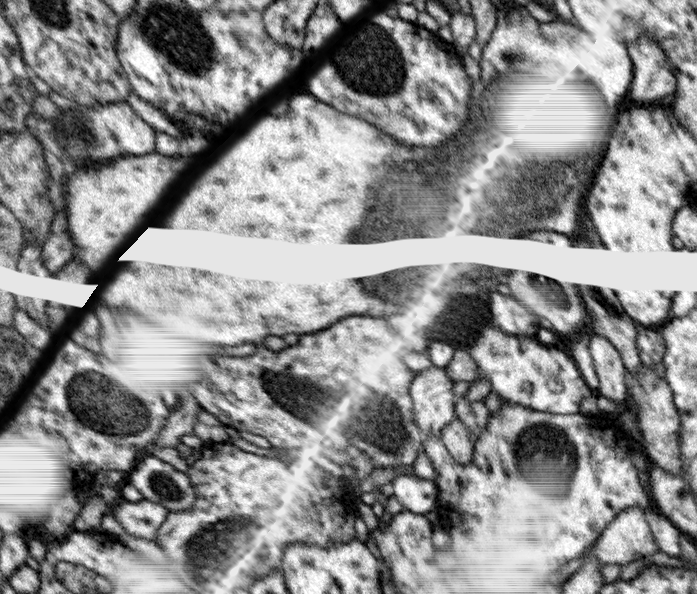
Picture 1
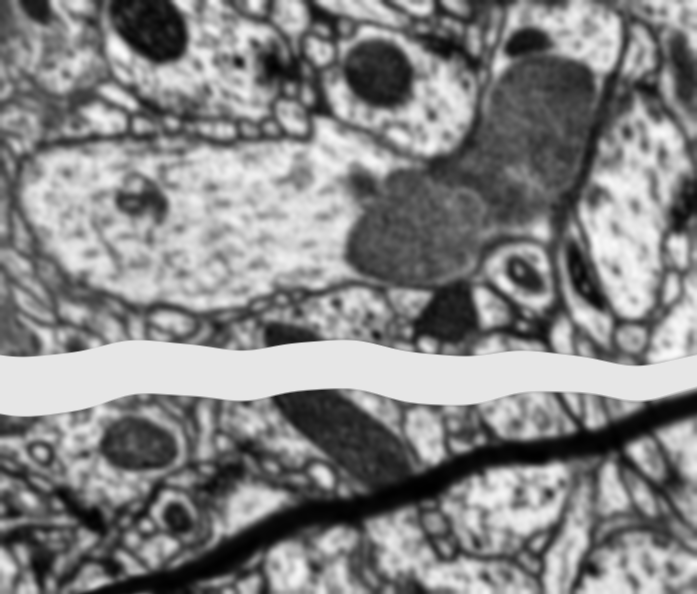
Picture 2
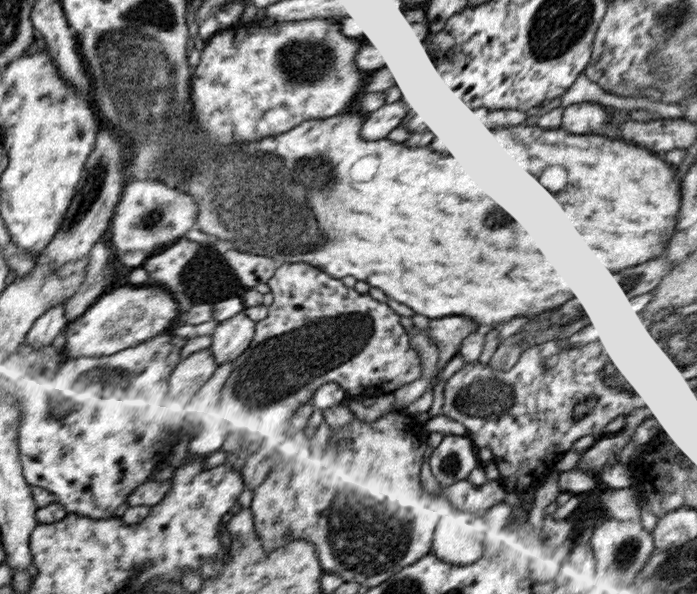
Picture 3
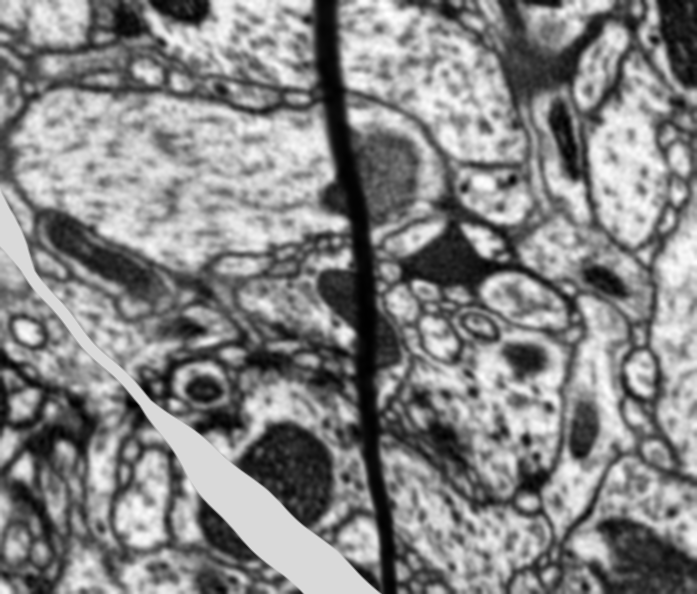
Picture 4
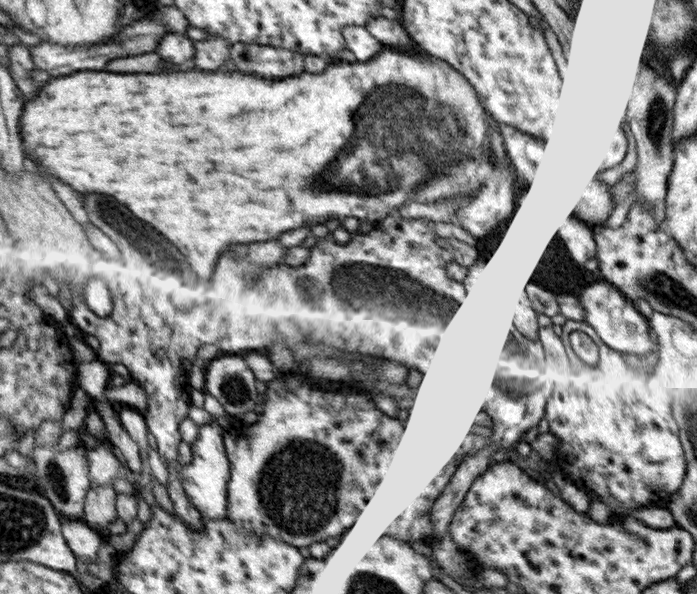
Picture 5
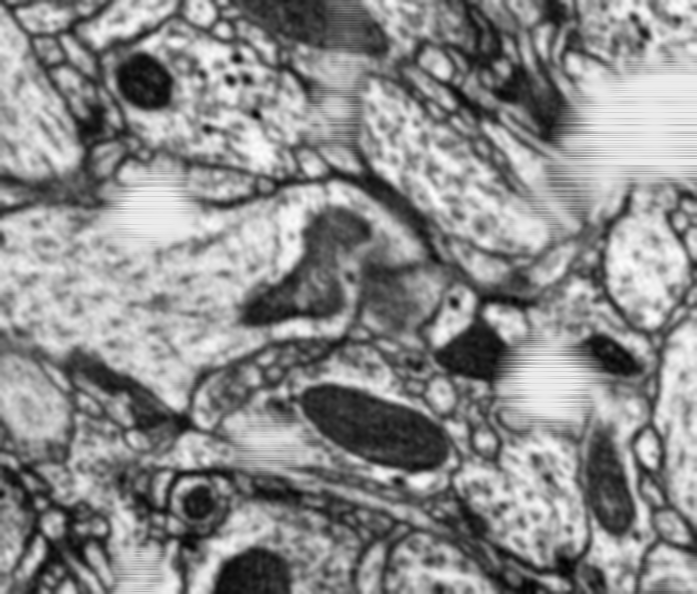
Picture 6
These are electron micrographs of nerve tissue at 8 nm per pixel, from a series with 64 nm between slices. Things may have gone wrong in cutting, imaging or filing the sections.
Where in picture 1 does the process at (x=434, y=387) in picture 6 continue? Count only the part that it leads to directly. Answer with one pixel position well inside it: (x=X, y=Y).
(x=433, y=409)

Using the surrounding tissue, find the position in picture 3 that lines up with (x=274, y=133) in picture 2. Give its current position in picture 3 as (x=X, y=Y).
(x=402, y=135)

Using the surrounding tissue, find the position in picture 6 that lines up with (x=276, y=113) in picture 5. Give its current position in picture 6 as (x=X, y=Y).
(x=230, y=234)

